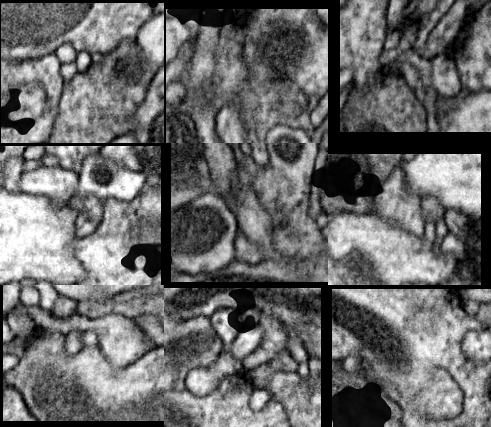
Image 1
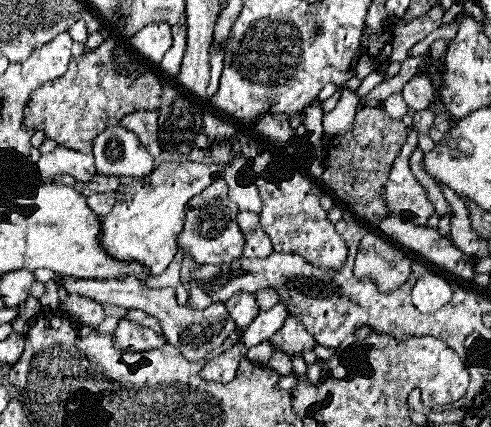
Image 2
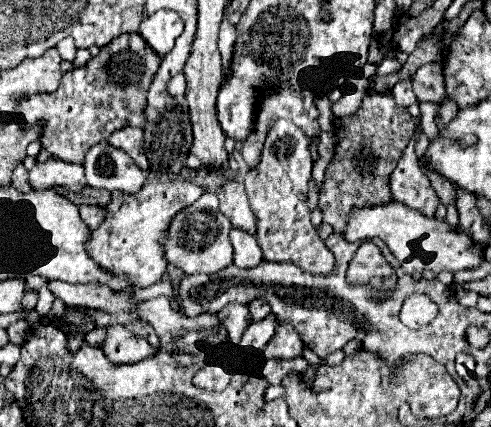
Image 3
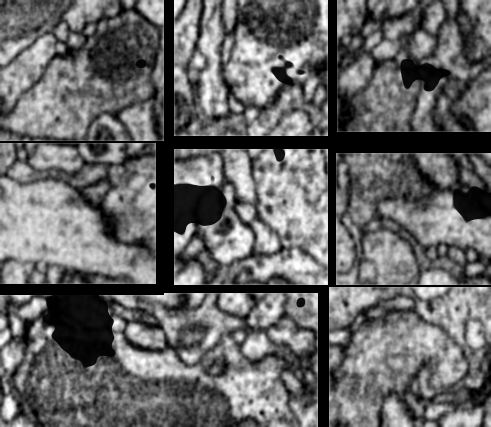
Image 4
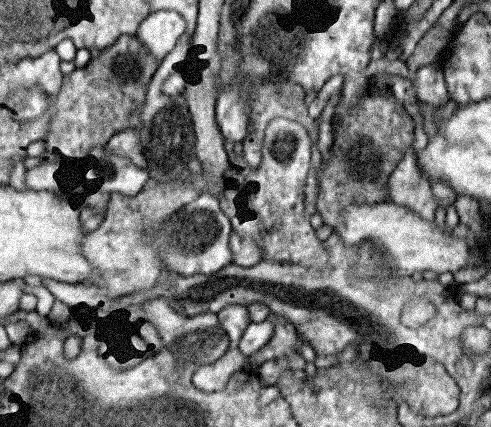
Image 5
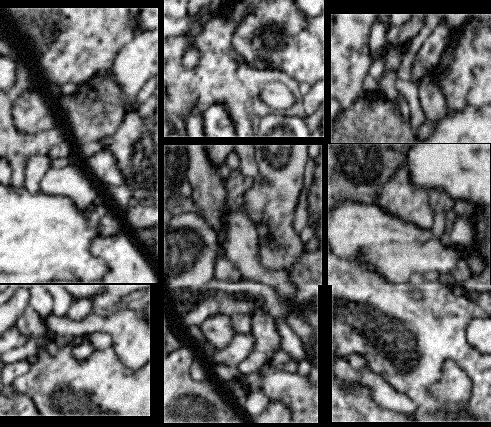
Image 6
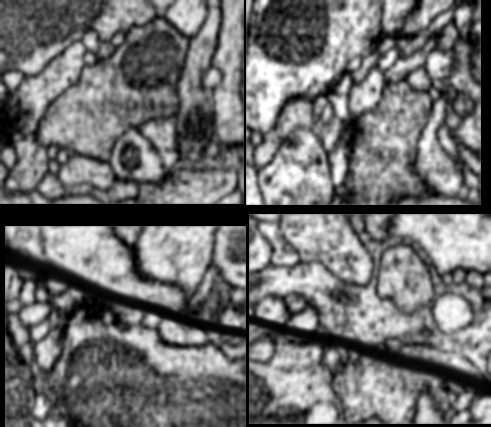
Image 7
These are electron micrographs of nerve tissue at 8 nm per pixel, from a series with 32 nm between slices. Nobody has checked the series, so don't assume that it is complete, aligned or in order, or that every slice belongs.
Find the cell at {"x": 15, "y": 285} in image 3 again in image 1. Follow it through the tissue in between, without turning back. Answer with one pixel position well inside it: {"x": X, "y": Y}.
{"x": 8, "y": 295}

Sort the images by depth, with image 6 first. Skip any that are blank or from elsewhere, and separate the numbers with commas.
6, 1, 5, 3, 2, 7, 4

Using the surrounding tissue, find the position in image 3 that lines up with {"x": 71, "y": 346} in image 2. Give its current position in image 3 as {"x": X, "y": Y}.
{"x": 66, "y": 352}

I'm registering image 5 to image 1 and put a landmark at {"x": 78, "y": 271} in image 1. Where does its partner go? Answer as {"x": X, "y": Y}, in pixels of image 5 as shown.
{"x": 81, "y": 268}

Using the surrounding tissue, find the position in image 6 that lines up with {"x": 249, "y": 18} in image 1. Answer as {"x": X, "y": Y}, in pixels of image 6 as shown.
{"x": 235, "y": 11}

